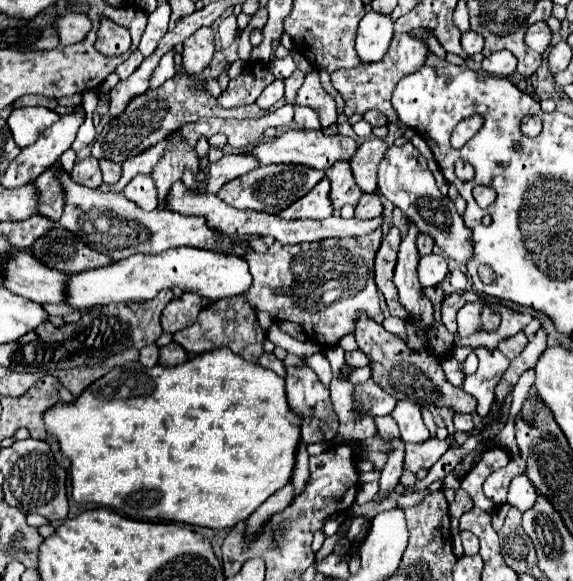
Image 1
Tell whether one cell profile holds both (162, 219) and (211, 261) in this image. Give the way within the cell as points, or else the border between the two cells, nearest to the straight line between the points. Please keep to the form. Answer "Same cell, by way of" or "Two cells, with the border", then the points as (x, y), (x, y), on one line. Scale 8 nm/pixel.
Two cells, with the border (115, 261), (128, 258), (128, 256), (133, 256), (134, 254), (159, 254), (172, 248), (186, 246), (213, 251), (220, 250), (221, 253), (226, 254)

